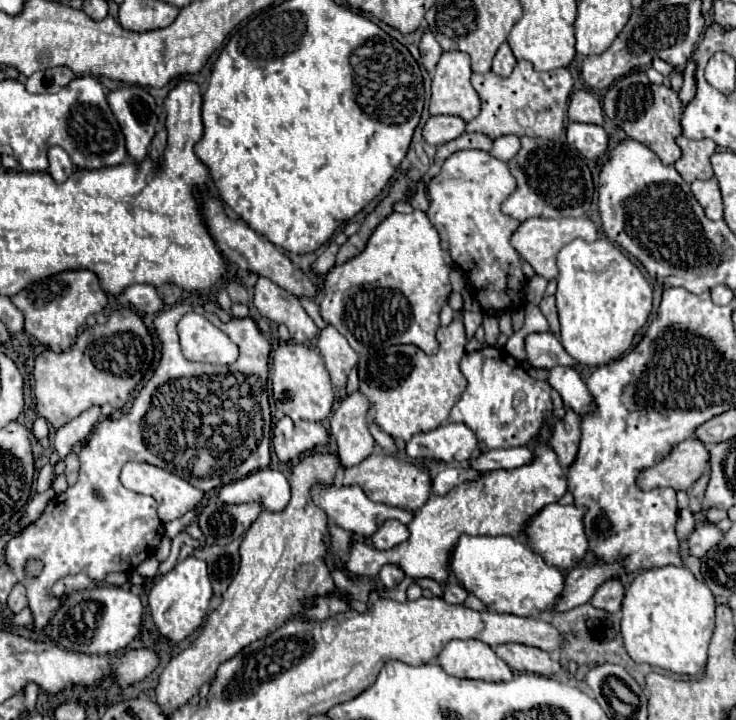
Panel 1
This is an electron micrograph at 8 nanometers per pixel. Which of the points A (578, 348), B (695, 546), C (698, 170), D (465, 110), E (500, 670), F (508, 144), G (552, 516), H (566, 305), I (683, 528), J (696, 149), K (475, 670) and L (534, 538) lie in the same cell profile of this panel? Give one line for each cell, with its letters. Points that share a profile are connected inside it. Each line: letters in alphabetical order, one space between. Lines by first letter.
A H
B
C J
D
E K
F
G L
I

